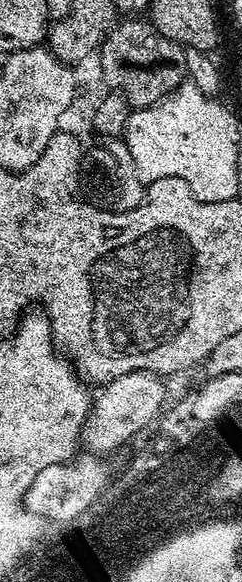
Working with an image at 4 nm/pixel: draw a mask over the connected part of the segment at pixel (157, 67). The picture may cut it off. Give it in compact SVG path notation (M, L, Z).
M124 17L109 30L98 48L100 71L108 87L123 94L132 109L148 107L165 99L185 82L184 52L179 43L162 37L147 18Z

